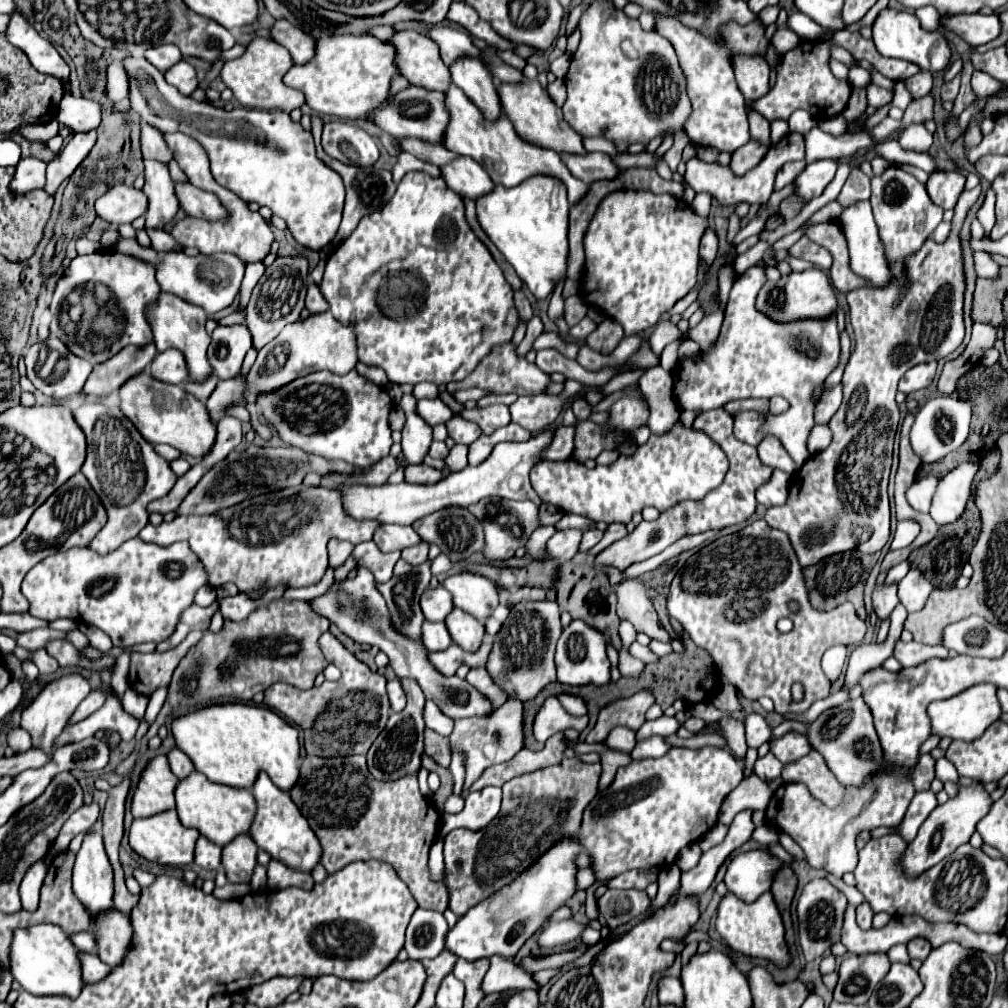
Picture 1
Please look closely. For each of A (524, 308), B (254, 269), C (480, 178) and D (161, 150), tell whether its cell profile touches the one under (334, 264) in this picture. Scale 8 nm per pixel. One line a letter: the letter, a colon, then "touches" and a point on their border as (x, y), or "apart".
A: touches (515, 304)
B: apart
C: touches (450, 187)
D: apart

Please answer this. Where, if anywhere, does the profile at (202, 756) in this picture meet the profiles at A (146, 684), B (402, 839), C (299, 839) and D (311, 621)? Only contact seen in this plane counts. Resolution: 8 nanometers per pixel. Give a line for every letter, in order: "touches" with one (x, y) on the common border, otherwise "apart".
A: apart
B: touches (298, 774)
C: touches (270, 780)
D: touches (220, 703)

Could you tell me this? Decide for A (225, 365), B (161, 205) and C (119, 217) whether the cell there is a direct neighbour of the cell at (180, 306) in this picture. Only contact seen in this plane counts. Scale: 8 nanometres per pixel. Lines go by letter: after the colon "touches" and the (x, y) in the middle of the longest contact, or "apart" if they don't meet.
A: touches (207, 356)
B: apart
C: apart

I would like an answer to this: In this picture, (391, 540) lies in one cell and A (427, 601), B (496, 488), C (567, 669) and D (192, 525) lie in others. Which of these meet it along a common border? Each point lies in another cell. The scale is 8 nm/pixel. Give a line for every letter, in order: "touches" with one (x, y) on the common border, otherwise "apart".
A: apart
B: touches (396, 523)
C: apart
D: touches (375, 531)

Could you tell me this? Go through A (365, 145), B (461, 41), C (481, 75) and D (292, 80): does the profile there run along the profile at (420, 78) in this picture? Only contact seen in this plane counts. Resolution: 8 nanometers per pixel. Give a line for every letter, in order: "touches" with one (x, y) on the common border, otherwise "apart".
A: apart
B: touches (438, 49)
C: touches (449, 74)
D: touches (395, 56)

